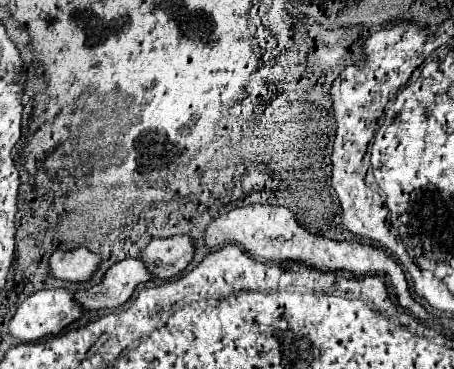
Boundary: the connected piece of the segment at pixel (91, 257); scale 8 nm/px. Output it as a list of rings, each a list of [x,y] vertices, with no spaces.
[[[86,247],[56,251],[50,255],[50,273],[66,281],[90,281],[92,275],[98,271],[100,261],[102,257],[88,251]]]

